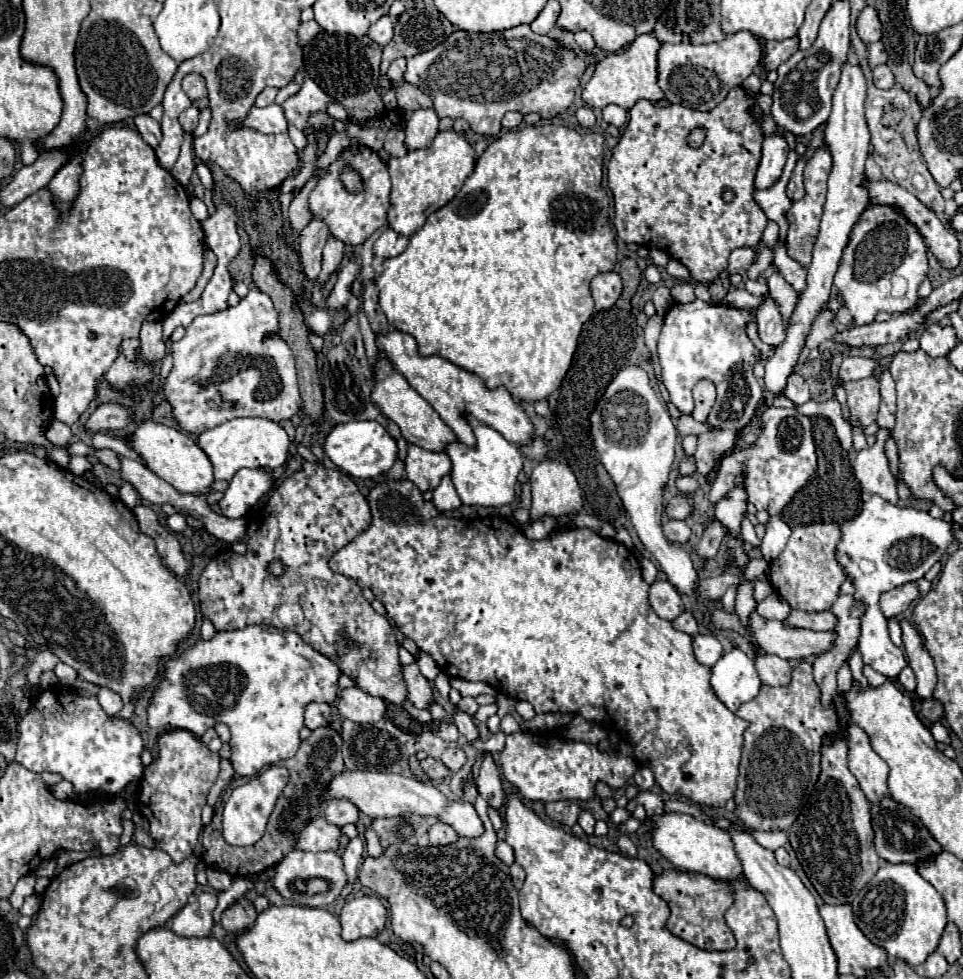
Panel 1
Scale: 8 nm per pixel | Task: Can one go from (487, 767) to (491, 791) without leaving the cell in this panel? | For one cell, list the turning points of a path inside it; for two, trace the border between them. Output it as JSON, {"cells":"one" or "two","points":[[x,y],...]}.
{"cells":"one","points":[[488,779]]}

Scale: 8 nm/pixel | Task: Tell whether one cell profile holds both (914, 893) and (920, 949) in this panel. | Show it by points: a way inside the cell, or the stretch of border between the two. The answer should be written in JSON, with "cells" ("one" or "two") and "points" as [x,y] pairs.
{"cells":"one","points":[[917,920]]}

